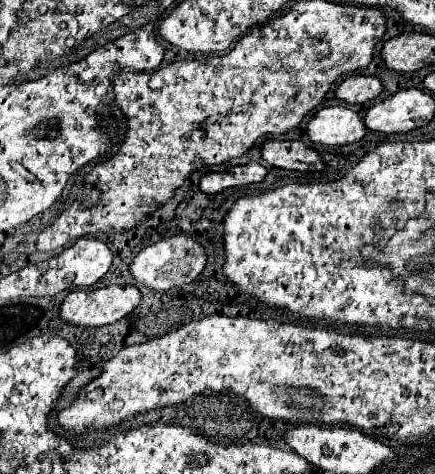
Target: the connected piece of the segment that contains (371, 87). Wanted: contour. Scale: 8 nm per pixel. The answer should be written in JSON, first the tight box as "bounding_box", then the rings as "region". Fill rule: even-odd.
{"bounding_box":[336,76,384,104],"region":[[[348,76],[336,90],[336,98],[346,104],[364,104],[382,94],[384,86],[376,76]]]}

